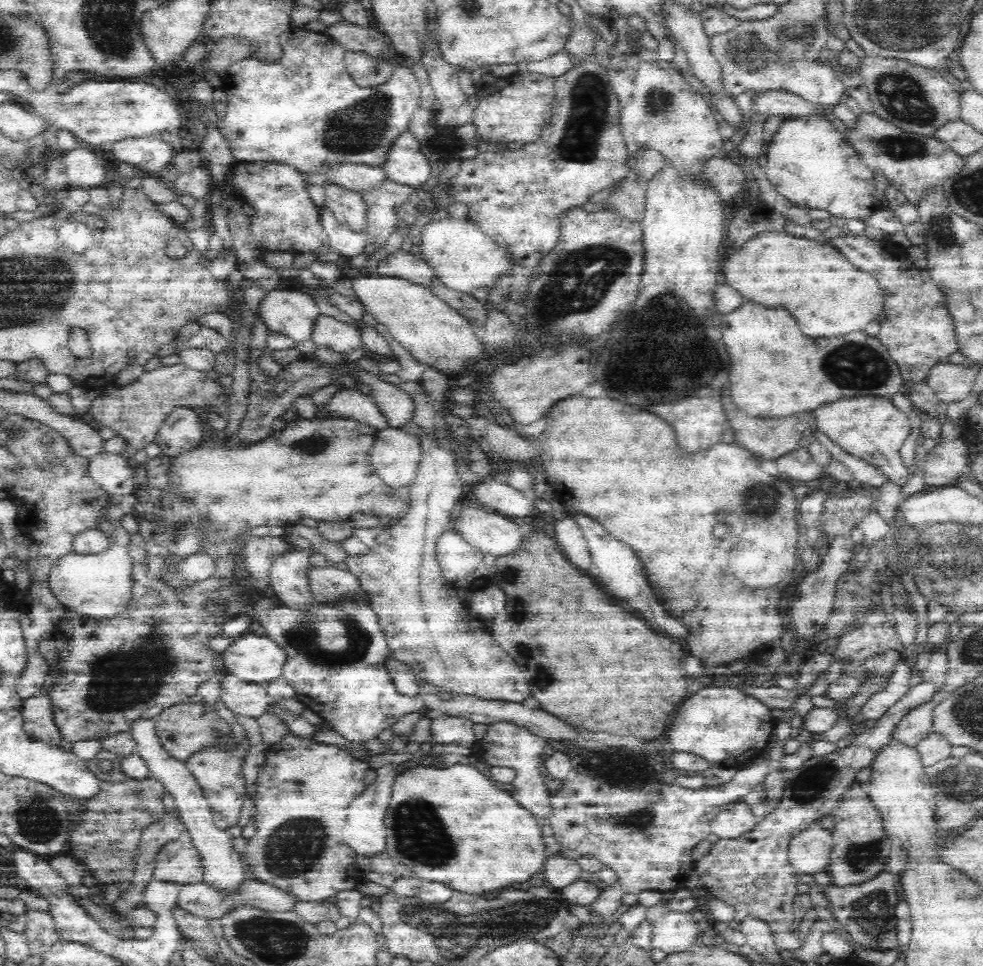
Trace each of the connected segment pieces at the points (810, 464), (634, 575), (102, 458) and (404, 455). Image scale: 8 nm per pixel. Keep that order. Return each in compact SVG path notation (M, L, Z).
M799 449L775 460L778 476L786 480L818 480L823 472L808 449Z
M578 514L578 516L574 516L574 519L586 537L588 548L590 548L590 557L598 569L597 577L599 582L602 582L602 586L608 592L612 592L614 596L618 596L620 600L626 600L634 608L634 612L638 612L642 618L656 624L658 630L664 630L666 634L674 634L676 638L688 638L690 636L688 626L682 620L678 620L676 616L672 616L668 612L668 608L662 604L658 594L652 590L648 576L646 576L646 570L644 570L642 562L636 558L636 554L626 544L610 538L610 534L606 534L606 530L596 520L586 518L584 514Z
M103 451L89 460L89 475L109 496L119 499L137 488L134 469L118 454Z
M389 426L378 431L370 464L392 489L408 487L418 470L422 452L420 437L416 433Z

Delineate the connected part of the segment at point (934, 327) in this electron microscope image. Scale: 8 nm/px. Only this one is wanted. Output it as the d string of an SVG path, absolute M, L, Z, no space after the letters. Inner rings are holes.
M843 232L837 238L824 240L824 244L830 244L836 248L852 266L858 266L858 270L870 273L886 296L884 301L884 312L886 318L882 321L880 333L876 336L889 351L890 356L898 365L901 373L902 383L906 396L917 406L932 406L937 401L933 390L929 388L927 379L933 366L940 364L944 358L952 356L959 352L958 340L956 339L953 319L946 309L945 297L943 292L934 284L929 270L919 269L909 264L902 264L899 260L893 258L884 248L881 248L881 241L870 239L866 235L852 236Z

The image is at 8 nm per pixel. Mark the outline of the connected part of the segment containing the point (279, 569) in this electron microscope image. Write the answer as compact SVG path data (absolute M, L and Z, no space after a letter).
M288 548L271 556L269 577L278 604L307 609L315 602L307 581L311 553L312 549L296 551Z

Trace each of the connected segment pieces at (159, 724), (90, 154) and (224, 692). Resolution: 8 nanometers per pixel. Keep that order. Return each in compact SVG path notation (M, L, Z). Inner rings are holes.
M186 702L174 704L166 708L154 720L154 730L157 731L158 742L162 748L174 760L185 763L196 752L204 752L208 748L214 748L221 744L221 748L236 750L239 746L240 739L234 737L230 723L225 721L216 712L214 705L198 704L196 702Z
M80 145L77 149L66 152L61 156L64 163L66 178L71 188L90 189L96 186L105 188L106 167L105 160L94 150L86 150Z
M225 673L218 678L221 682L219 698L232 714L256 719L267 712L272 700L264 685L242 681Z

